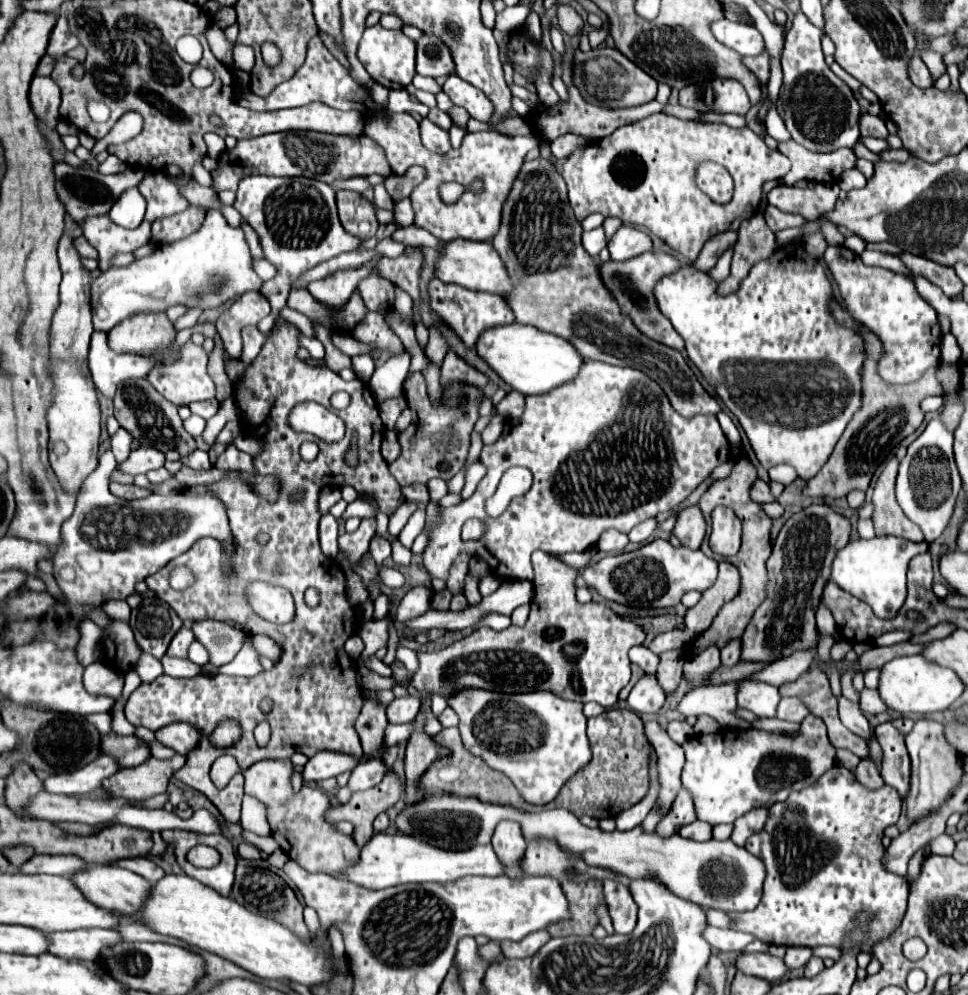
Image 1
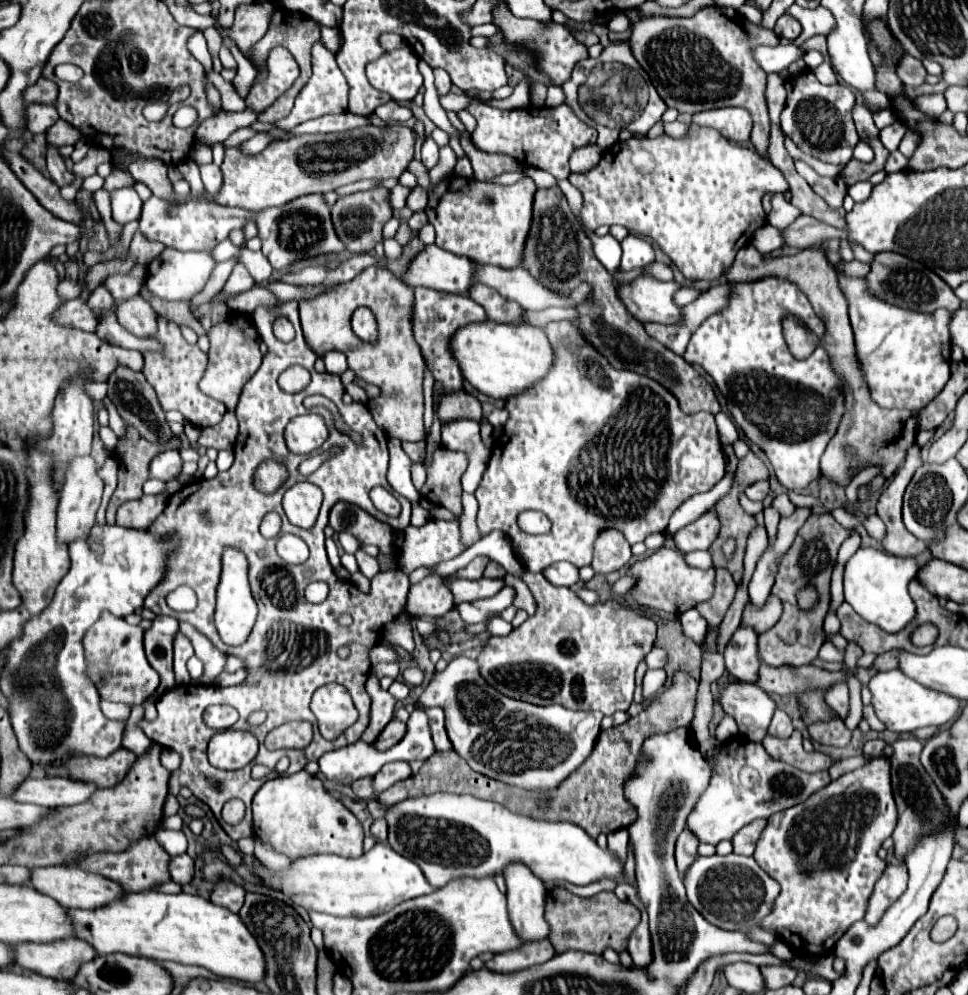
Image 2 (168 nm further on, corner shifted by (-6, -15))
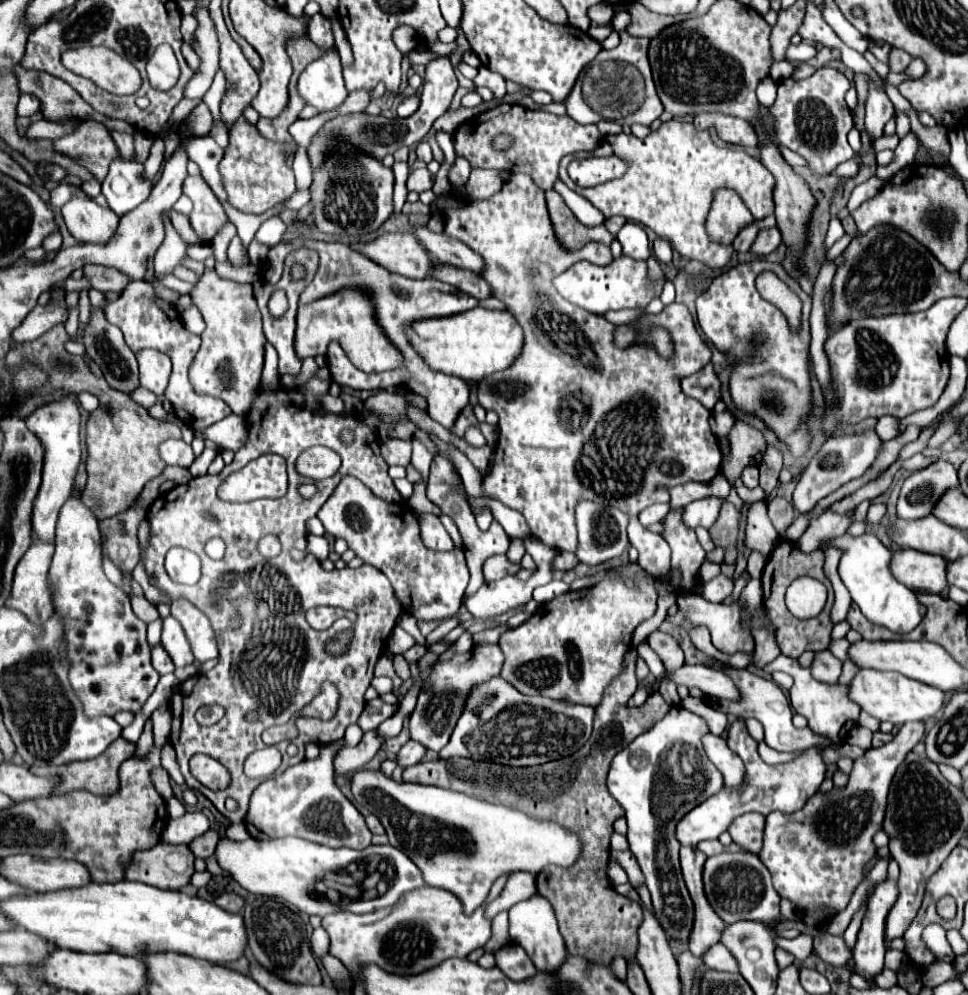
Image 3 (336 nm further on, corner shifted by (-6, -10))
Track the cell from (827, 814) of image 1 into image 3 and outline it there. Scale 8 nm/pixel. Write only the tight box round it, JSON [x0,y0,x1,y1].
[760,721,924,911]

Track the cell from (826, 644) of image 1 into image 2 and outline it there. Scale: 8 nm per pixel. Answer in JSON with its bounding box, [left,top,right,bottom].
[823,612,841,637]

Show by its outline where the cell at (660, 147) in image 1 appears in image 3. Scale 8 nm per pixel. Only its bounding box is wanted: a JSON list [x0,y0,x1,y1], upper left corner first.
[560,119,774,269]

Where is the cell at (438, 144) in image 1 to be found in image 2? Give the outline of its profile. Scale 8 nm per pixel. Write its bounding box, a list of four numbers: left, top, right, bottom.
[422,136,438,168]

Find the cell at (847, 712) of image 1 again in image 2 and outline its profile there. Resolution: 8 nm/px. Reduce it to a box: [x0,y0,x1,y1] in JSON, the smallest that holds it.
[826,684,850,720]

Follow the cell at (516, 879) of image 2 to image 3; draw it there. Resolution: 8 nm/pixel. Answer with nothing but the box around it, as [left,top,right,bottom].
[510,895,568,973]

